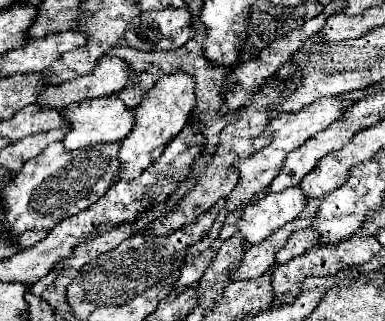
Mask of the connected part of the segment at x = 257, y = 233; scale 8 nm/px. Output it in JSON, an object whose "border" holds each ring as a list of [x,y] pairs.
{"border":[[[298,186],[286,188],[278,194],[268,194],[266,198],[258,200],[258,204],[250,204],[244,210],[244,218],[240,220],[240,236],[250,242],[258,244],[268,234],[282,228],[286,222],[294,220],[306,208],[304,194]]]}

